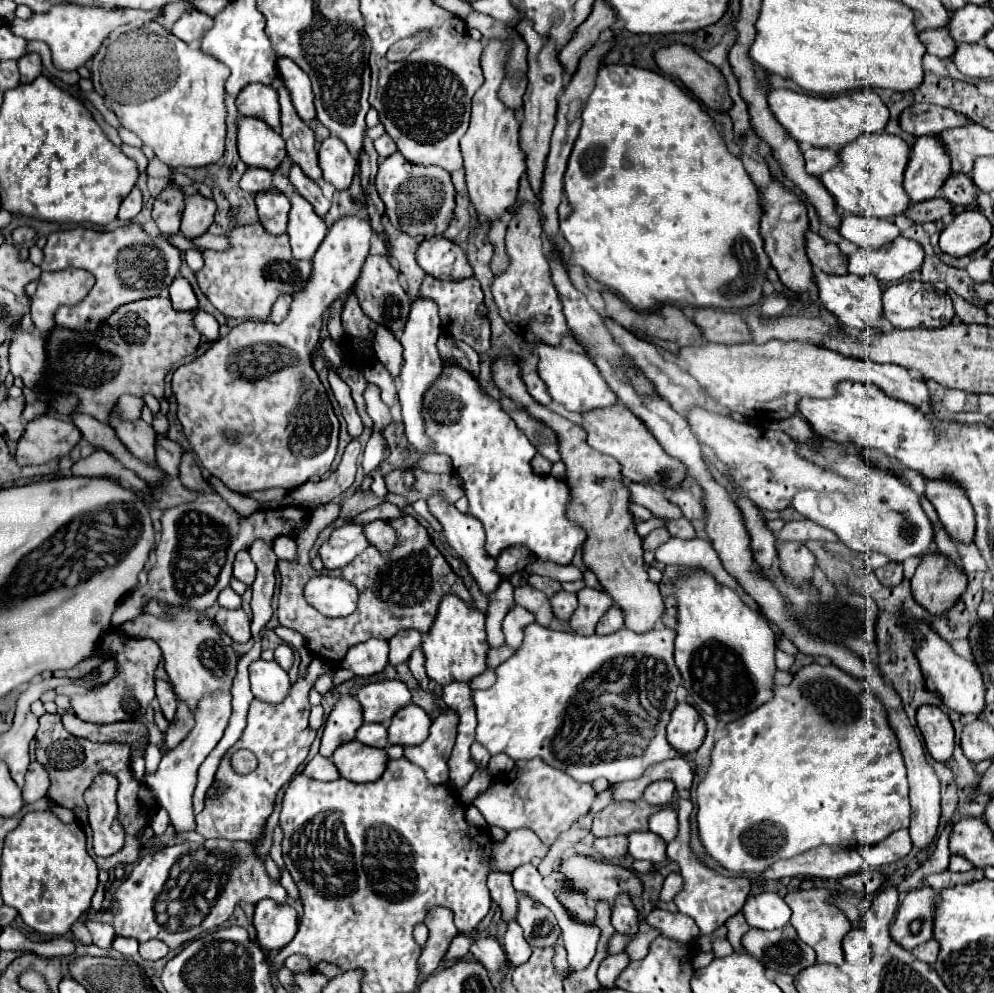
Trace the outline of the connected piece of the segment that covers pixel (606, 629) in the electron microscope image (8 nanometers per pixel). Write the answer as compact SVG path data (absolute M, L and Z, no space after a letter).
M613 603L609 611L599 619L597 633L607 635L607 633L615 633L617 629L623 629L623 613L621 613L621 607Z

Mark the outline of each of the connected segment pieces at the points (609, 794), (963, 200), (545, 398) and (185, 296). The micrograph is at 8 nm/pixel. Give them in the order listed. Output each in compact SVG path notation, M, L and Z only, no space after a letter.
M607 787L603 793L597 795L597 801L593 803L591 813L597 813L597 811L601 811L603 807L607 807L607 805L611 805L611 803L613 803L613 787Z
M951 175L949 181L945 181L945 189L943 189L943 197L949 199L953 205L969 205L977 199L977 187L973 183L973 179L969 175Z
M537 369L531 371L531 373L525 373L525 375L523 375L523 381L525 381L525 385L527 385L529 395L531 395L535 401L539 401L541 405L549 405L549 403L551 403L551 395L547 393L547 387L545 387L545 383L541 381Z
M175 277L169 285L169 297L175 311L195 311L197 309L197 297L185 277Z

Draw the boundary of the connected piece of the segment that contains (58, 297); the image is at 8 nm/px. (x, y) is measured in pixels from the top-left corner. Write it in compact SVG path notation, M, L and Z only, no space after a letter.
M63 269L63 271L55 271L55 273L47 273L47 271L41 273L39 287L37 287L35 295L31 297L31 319L33 319L33 325L41 331L41 337L47 339L49 331L55 327L55 317L53 317L55 311L61 305L79 303L93 287L93 281L95 281L95 277L83 269Z

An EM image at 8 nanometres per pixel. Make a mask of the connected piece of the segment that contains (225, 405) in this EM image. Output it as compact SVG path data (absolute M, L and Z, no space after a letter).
M363 217L339 219L317 253L313 255L313 273L301 293L293 295L289 317L275 325L271 321L245 321L233 327L225 337L217 339L203 355L175 369L171 389L177 397L177 417L185 435L201 461L201 465L231 491L253 493L269 487L283 487L287 491L303 485L311 477L323 477L337 453L339 421L333 413L331 401L325 393L317 371L311 365L311 351L319 341L319 327L323 313L343 293L347 293L369 255L373 229Z

